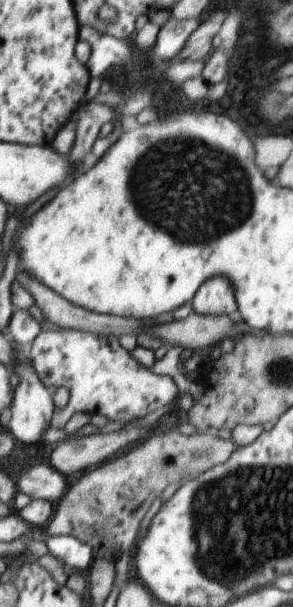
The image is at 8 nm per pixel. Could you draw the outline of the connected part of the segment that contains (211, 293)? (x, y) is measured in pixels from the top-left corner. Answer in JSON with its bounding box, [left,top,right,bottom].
[191,276,236,316]

